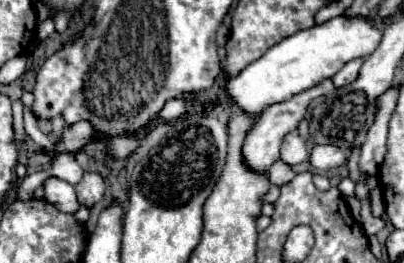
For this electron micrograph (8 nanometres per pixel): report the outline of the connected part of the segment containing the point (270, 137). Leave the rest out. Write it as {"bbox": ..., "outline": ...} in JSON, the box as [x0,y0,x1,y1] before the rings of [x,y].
{"bbox":[241,79,335,173],"outline":[[[327,79],[319,85],[315,85],[313,89],[307,89],[303,93],[299,93],[297,97],[291,97],[289,101],[283,101],[283,103],[277,103],[277,105],[271,105],[269,109],[261,111],[255,119],[253,119],[253,125],[249,129],[249,133],[245,135],[245,141],[243,141],[243,147],[241,147],[241,157],[245,161],[245,165],[251,169],[251,171],[259,171],[259,173],[267,173],[267,169],[279,159],[279,145],[281,145],[281,139],[297,129],[299,121],[305,117],[307,113],[307,105],[311,99],[315,97],[321,97],[321,95],[327,95],[331,93],[335,87],[333,83]]]}

